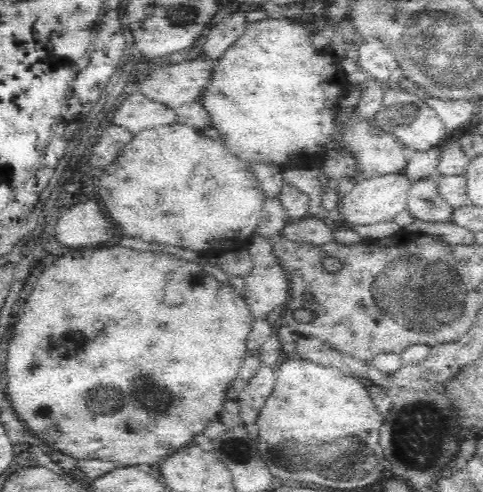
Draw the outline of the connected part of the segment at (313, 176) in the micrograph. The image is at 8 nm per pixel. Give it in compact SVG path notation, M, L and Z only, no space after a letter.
M315 165L305 167L286 168L282 171L282 181L298 190L308 194L308 209L310 217L318 217L318 209L322 208L322 192L320 180L320 167Z

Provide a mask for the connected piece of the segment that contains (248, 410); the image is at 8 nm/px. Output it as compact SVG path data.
M262 364L246 384L239 396L235 399L240 407L240 419L242 424L257 422L258 414L266 398L274 390L276 380L275 366Z

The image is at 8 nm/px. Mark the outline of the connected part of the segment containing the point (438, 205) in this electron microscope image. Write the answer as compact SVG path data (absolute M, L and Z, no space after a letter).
M436 176L413 182L408 190L406 208L415 220L448 222L453 208L438 193Z

